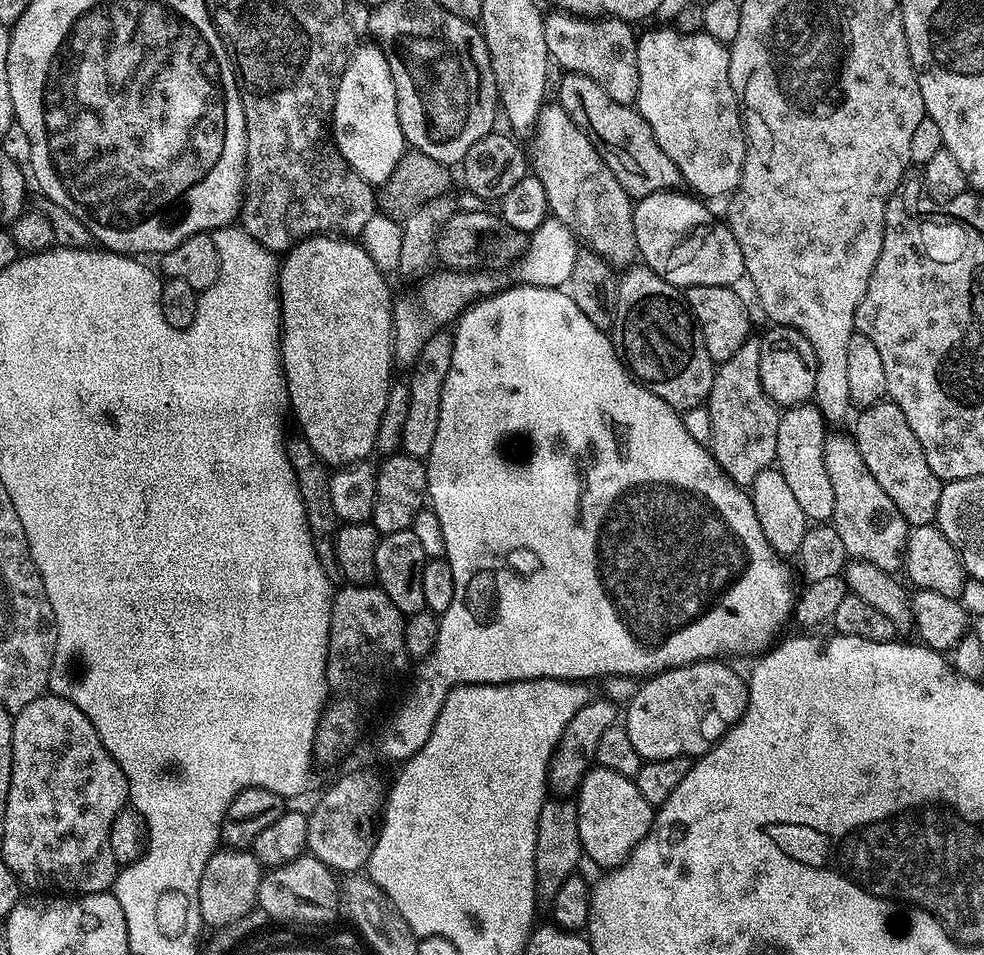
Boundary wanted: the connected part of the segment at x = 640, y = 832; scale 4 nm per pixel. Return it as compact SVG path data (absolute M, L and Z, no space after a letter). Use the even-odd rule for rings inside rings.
M593 766L582 778L580 790L574 797L578 814L578 834L583 855L588 856L600 870L617 868L646 838L652 825L653 805L638 794L638 786L631 776L623 776L609 768Z

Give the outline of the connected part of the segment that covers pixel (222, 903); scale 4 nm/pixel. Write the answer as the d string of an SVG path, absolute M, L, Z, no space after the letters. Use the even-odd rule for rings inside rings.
M217 850L210 862L206 862L206 870L202 870L202 882L198 882L201 921L212 930L219 930L253 912L261 875L260 859L251 850Z

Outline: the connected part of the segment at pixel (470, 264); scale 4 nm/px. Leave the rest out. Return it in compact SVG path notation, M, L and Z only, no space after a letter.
M457 210L435 236L435 255L448 270L474 270L484 266L491 258L496 264L504 264L519 257L526 243L525 233L514 230L504 217L492 212L463 212Z

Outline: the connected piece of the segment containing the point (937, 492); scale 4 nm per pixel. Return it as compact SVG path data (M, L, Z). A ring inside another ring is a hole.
M891 402L872 404L855 414L854 439L866 468L870 474L874 474L874 480L882 486L882 490L886 490L886 494L890 494L912 528L933 523L938 514L938 502L942 498L944 484L926 463L926 450L922 450L922 442L918 442L914 430L910 430L906 414L902 414L897 404Z

